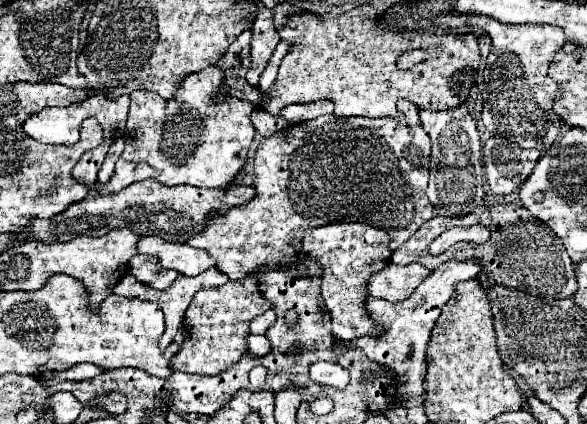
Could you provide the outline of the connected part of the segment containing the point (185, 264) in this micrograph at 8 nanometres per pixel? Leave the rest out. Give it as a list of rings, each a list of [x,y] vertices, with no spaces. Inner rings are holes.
[[[142,237],[136,243],[138,253],[156,257],[164,269],[176,269],[182,275],[200,275],[202,271],[216,267],[214,259],[210,259],[208,251],[190,247],[186,243],[166,243],[160,237]]]

